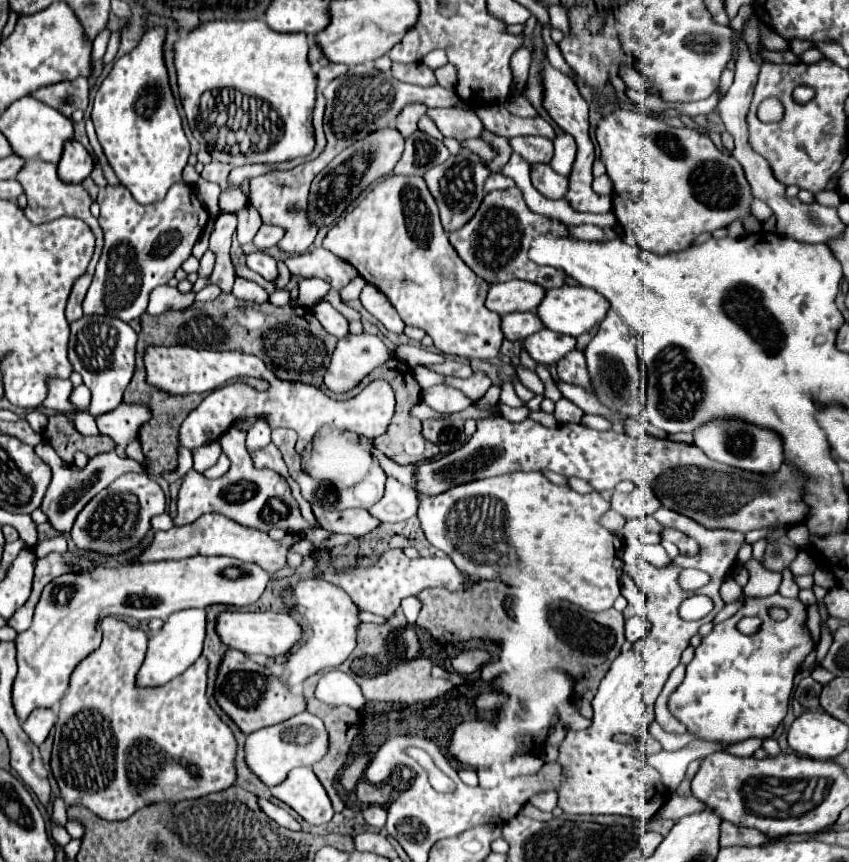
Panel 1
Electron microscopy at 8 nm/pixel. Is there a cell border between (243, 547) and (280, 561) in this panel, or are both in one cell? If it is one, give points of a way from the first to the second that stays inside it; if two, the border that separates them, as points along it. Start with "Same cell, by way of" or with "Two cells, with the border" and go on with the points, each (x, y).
Same cell, by way of (261, 550)

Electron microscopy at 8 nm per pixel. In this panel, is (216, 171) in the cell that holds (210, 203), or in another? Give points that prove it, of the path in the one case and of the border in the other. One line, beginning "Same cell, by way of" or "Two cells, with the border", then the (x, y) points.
Two cells, with the border (201, 178), (205, 179), (207, 182), (218, 185), (222, 193)

